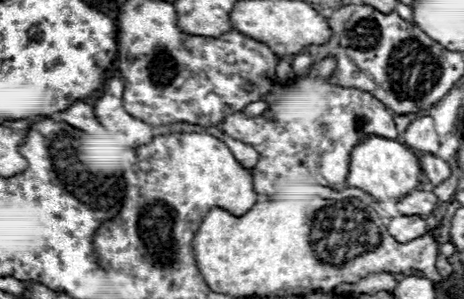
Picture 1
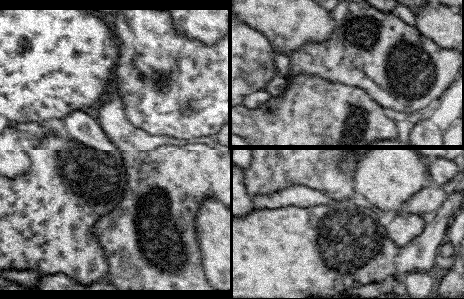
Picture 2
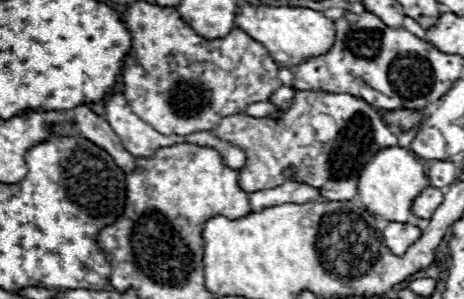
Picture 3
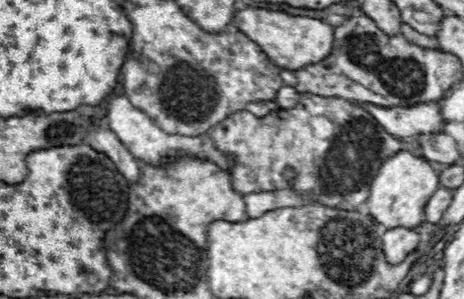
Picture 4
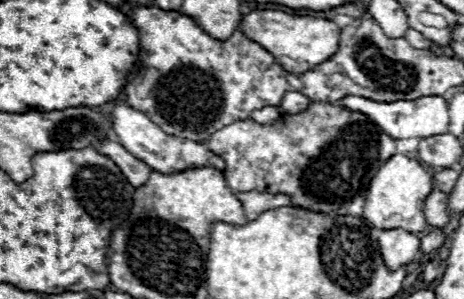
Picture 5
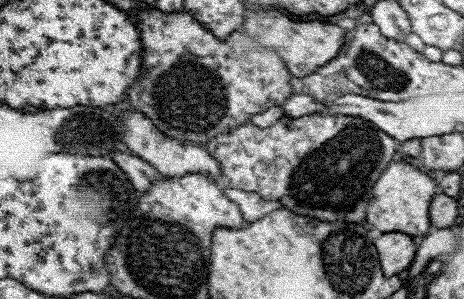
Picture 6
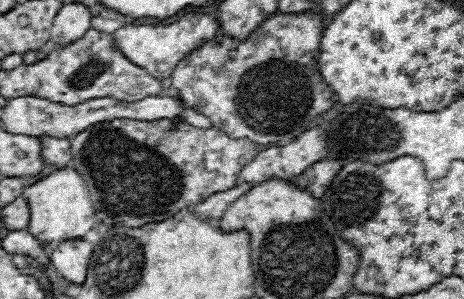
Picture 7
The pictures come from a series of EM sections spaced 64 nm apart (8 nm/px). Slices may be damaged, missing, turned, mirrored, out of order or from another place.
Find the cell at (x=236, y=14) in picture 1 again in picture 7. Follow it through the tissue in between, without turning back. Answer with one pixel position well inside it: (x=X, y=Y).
(x=158, y=48)

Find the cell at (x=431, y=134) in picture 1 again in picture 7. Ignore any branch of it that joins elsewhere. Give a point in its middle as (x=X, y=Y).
(x=14, y=156)

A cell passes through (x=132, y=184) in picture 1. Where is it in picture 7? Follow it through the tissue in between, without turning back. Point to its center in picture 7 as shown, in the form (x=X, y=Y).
(x=298, y=261)

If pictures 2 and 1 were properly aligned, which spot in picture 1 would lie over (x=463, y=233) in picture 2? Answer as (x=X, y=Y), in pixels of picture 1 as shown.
(x=461, y=237)

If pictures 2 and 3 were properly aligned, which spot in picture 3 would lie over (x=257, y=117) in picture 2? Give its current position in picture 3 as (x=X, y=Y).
(x=258, y=123)

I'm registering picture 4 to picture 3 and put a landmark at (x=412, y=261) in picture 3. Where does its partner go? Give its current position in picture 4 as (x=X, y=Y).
(x=409, y=264)

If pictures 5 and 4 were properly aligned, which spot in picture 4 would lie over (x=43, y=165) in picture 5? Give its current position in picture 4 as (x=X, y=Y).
(x=41, y=165)

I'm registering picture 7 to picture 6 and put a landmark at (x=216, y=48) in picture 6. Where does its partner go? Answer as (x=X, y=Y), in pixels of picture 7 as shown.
(x=247, y=48)

